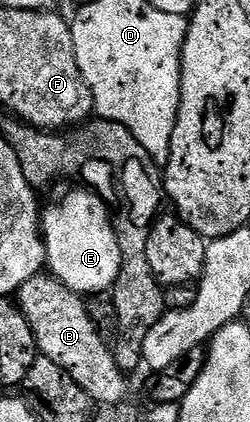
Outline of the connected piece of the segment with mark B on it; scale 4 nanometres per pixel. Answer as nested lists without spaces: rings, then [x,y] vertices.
[[[49,274],[33,276],[16,293],[16,303],[24,314],[41,355],[62,366],[69,377],[94,399],[98,406],[118,406],[130,392],[127,373],[116,366],[111,345],[102,341],[90,312],[79,293]]]

